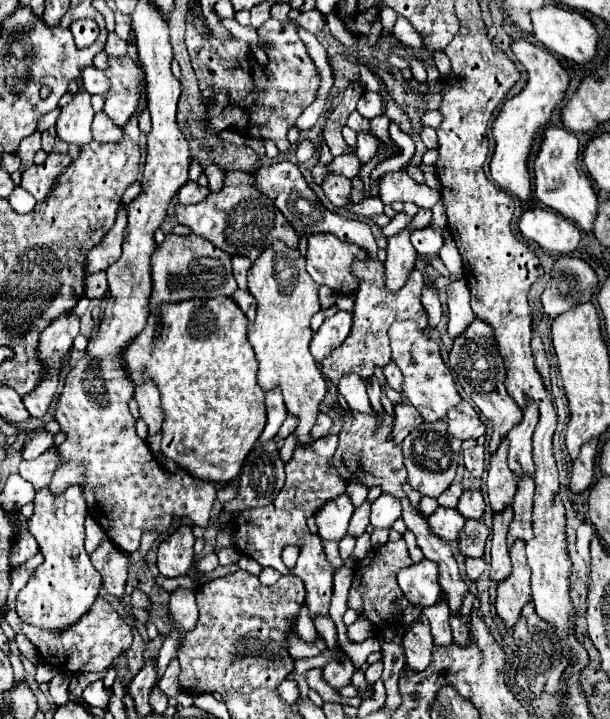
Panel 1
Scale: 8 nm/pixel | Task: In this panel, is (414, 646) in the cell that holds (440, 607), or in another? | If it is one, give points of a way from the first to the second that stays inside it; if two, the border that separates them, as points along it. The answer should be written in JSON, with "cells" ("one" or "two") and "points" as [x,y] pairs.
{"cells":"two","points":[[422,615],[427,617],[428,625],[431,629],[434,647],[436,649]]}

